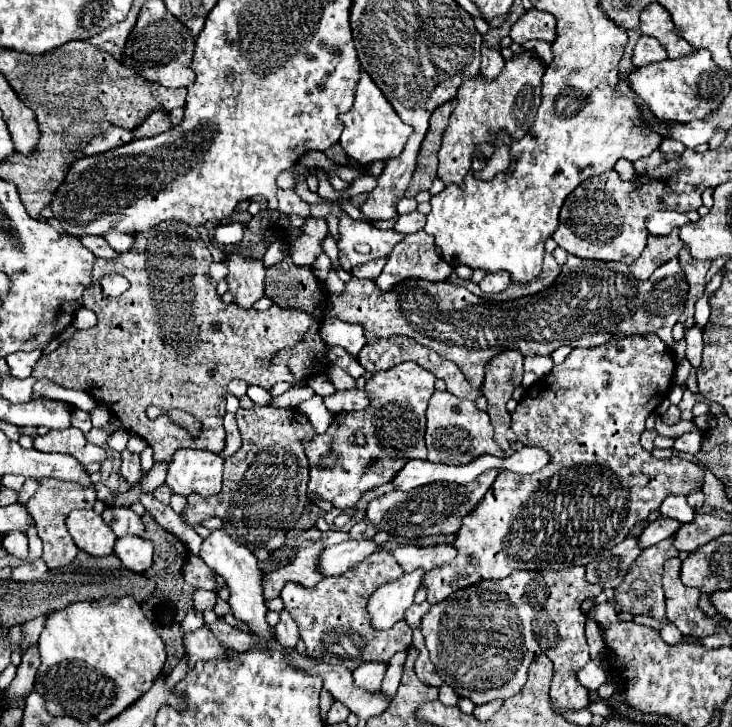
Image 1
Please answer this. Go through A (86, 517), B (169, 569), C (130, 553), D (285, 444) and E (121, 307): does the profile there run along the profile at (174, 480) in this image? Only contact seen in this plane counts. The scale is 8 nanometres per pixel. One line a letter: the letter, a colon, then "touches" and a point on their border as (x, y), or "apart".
A: apart
B: apart
C: apart
D: touches (221, 487)
E: touches (192, 448)

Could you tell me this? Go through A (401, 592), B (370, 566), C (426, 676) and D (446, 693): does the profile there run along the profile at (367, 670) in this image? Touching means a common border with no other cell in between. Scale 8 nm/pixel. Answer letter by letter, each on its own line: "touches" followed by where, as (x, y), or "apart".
A: apart
B: touches (369, 662)
C: apart
D: apart

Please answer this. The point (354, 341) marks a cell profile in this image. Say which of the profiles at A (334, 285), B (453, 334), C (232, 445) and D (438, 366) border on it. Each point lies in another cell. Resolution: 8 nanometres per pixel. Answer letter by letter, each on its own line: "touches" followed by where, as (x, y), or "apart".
A: apart
B: touches (350, 323)
C: apart
D: touches (360, 350)

